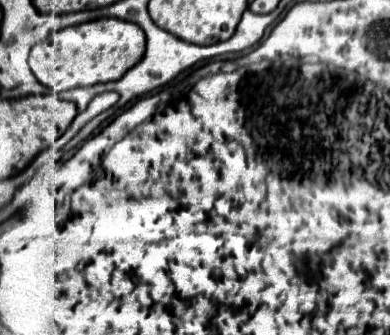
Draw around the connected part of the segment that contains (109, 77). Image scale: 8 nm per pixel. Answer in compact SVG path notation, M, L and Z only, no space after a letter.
M98 18L78 26L68 26L50 34L30 52L30 68L34 76L52 92L64 92L78 86L94 86L100 82L120 80L146 50L144 32L126 20Z

